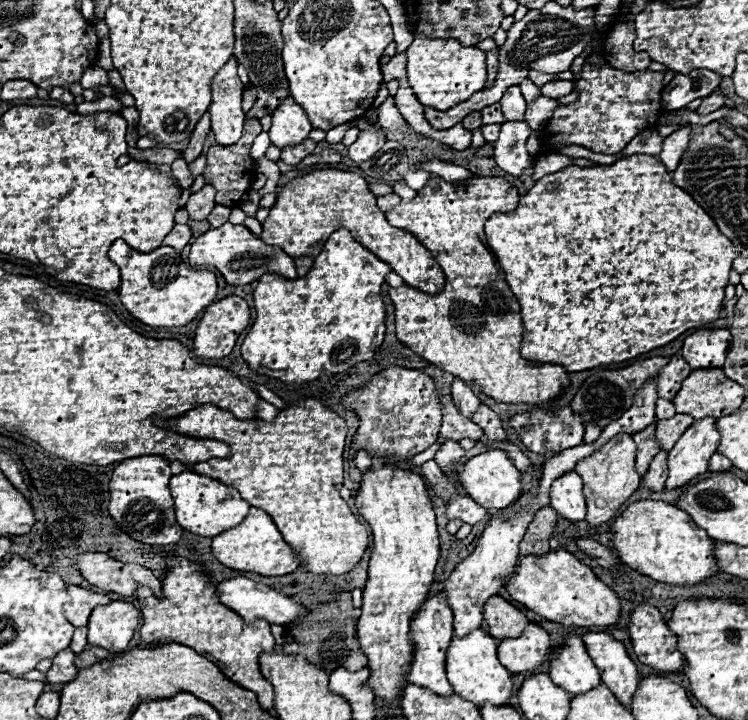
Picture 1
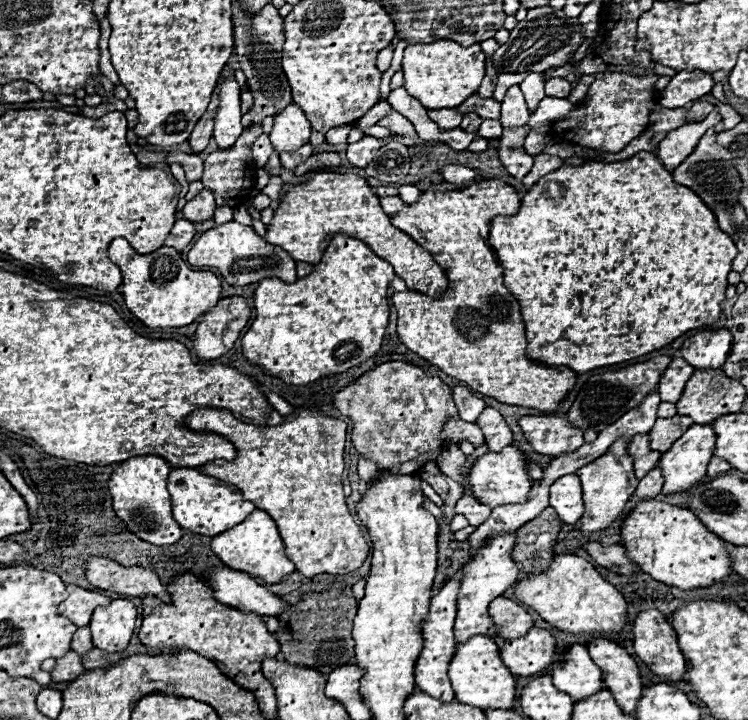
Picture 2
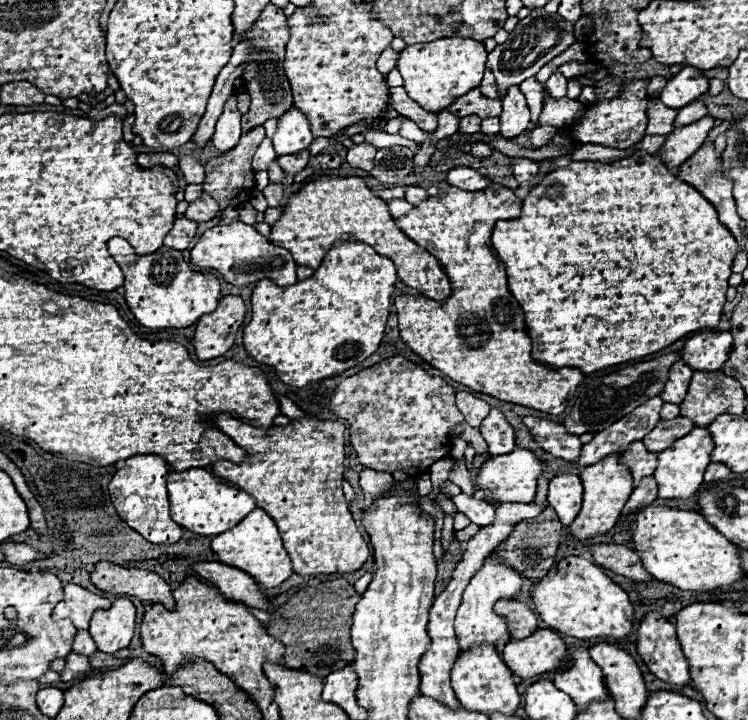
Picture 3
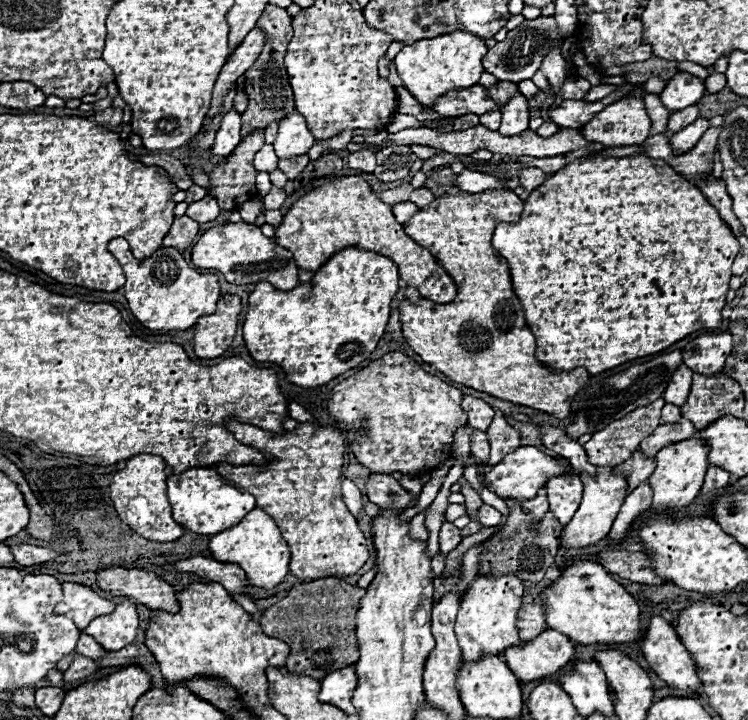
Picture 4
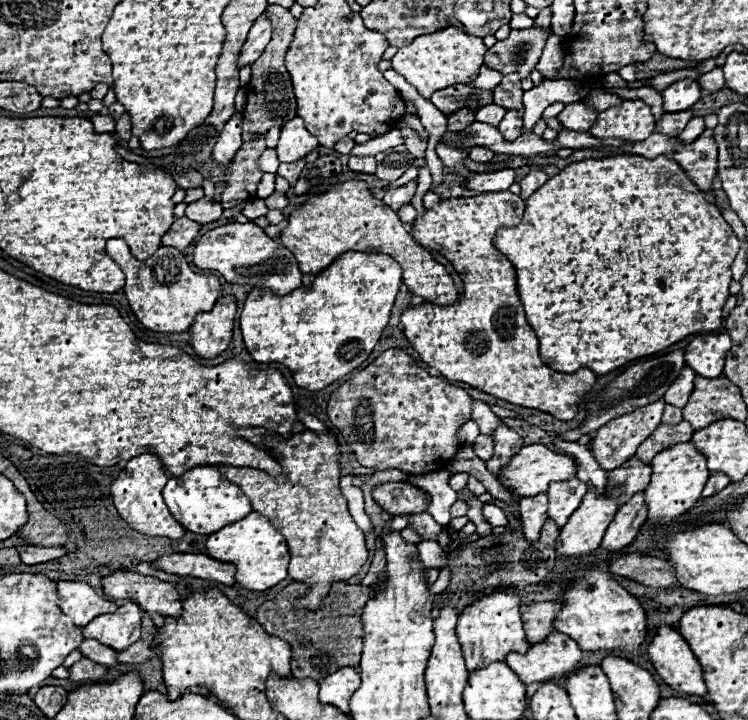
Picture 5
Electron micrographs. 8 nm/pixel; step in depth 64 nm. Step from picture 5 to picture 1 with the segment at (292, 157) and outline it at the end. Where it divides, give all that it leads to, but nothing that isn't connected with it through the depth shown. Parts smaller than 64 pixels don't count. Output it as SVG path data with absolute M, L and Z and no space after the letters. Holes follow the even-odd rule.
M286 98L282 104L278 104L276 112L272 114L272 126L268 130L272 144L278 148L300 144L304 138L308 138L308 132L312 130L308 116L300 104L296 104L292 98Z

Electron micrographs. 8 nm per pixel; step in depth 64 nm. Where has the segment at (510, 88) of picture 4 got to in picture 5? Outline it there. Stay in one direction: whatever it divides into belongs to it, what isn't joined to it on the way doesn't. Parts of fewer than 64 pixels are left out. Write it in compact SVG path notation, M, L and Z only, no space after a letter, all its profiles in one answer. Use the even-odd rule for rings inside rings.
M509 74L504 76L502 81L494 88L494 104L508 108L508 110L518 110L524 112L522 108L522 88L520 87L521 78L519 74ZM511 85L510 88L503 88Z

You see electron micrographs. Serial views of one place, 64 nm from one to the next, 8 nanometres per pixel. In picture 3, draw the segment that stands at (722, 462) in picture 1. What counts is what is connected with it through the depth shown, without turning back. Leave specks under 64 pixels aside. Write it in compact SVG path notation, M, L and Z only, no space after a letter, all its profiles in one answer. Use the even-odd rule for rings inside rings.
M710 462L710 466L706 468L706 474L704 474L704 482L706 484L716 484L720 480L726 480L728 476L730 476L730 468L726 468L724 464Z

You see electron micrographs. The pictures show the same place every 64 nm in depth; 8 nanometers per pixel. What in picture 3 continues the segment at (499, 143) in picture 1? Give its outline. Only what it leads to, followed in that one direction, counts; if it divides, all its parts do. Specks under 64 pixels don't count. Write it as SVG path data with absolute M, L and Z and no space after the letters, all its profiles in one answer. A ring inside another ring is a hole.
M510 158L510 166L512 166L512 174L518 182L532 180L538 172L538 164L528 158Z

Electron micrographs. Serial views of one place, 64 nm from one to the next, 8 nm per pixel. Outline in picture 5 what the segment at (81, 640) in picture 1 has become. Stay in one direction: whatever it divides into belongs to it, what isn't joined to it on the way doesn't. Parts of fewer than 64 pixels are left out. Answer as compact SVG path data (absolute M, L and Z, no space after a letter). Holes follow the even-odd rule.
M82 640L80 648L78 648L86 658L102 664L102 666L116 666L116 652L112 648L106 648L104 644L98 644L96 640Z

